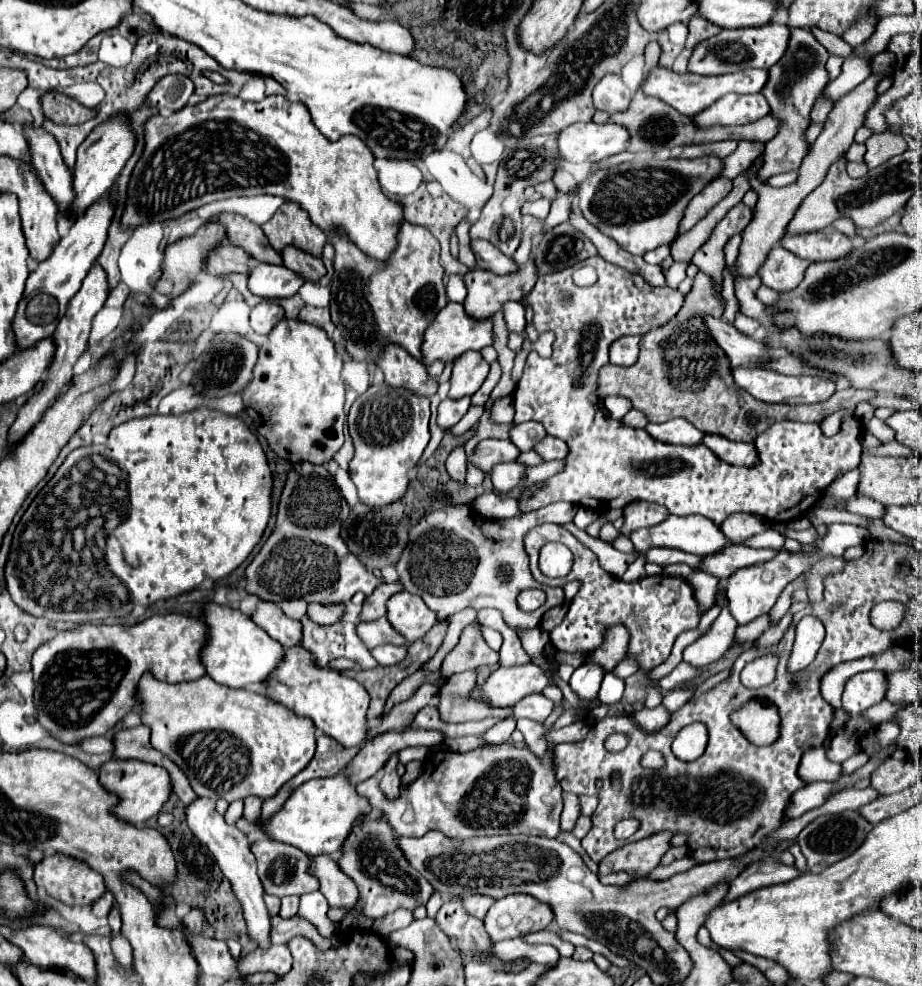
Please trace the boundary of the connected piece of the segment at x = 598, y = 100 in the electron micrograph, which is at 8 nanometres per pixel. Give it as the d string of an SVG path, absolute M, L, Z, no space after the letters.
M608 73L594 87L594 107L598 111L608 111L608 113L624 111L630 105L630 99L632 91L626 87L620 75Z

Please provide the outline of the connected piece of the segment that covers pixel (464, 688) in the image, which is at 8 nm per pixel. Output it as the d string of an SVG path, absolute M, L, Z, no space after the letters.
M476 671L458 673L446 681L446 685L440 691L440 717L444 721L462 723L462 721L474 721L492 715L488 707L482 707L482 703L468 699L474 681L476 681Z

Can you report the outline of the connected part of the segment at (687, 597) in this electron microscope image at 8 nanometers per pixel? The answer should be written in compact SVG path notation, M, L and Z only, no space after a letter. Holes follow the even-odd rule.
M550 523L540 525L540 527L532 529L532 533L528 533L524 543L526 543L526 553L530 555L532 575L536 575L536 579L540 583L562 587L574 579L582 581L582 587L576 593L564 621L554 631L550 631L550 643L558 651L592 653L596 647L600 647L606 627L614 625L614 623L622 623L630 631L628 653L638 659L640 669L648 671L648 669L654 669L660 663L664 663L672 651L676 637L682 631L694 629L700 621L700 609L698 609L698 601L694 597L694 591L680 577L654 575L654 577L642 577L640 581L634 581L634 583L624 583L622 579L610 577L598 565L596 555L586 545L582 545L568 529L564 529L560 525L550 525ZM548 541L560 541L572 551L574 563L572 563L572 569L566 577L548 579L538 569L538 553L542 549L542 545L546 545Z

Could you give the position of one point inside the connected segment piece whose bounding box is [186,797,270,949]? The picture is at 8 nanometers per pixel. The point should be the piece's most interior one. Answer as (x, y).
(230, 846)

